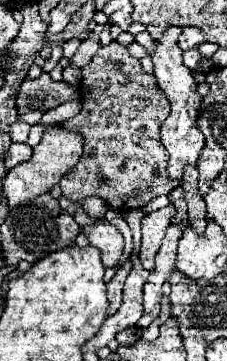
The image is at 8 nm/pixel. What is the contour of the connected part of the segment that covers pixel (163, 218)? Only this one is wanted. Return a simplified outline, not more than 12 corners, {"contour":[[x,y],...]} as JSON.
{"contour":[[175,206],[145,214],[141,220],[139,260],[155,268],[155,254],[165,236]]}

